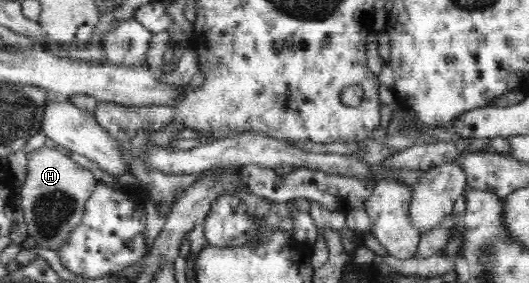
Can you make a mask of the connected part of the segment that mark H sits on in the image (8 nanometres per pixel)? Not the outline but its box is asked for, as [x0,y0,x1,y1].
[19,145,99,252]

